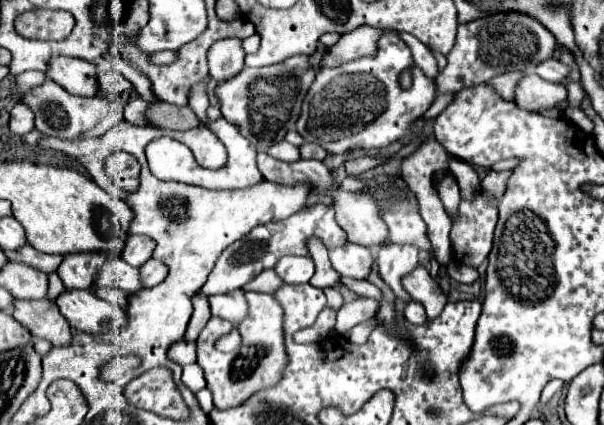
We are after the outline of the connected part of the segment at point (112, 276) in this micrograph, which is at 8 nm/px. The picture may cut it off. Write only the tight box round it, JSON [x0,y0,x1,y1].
[94,260,142,294]

